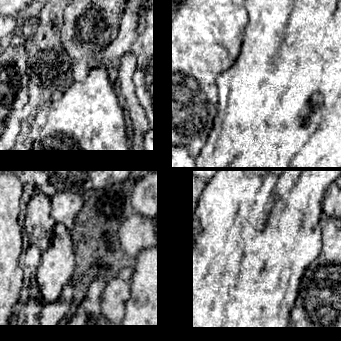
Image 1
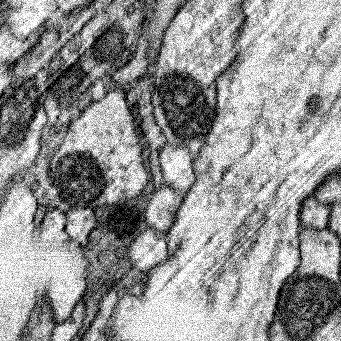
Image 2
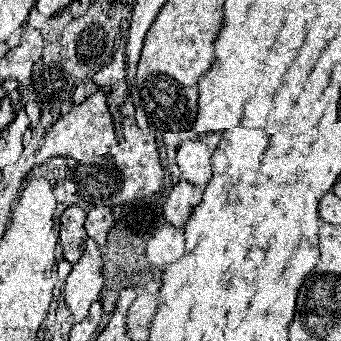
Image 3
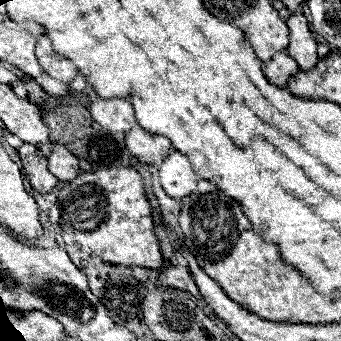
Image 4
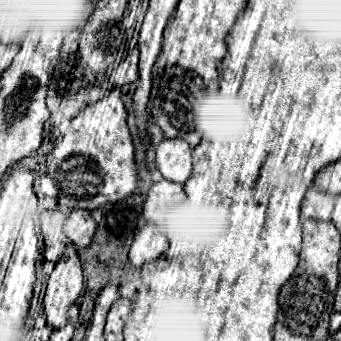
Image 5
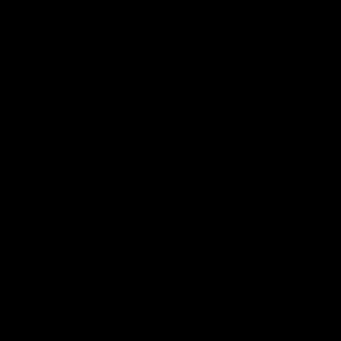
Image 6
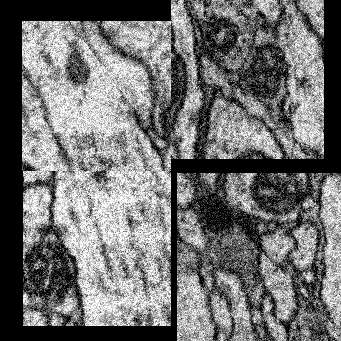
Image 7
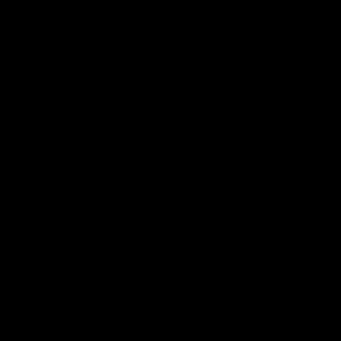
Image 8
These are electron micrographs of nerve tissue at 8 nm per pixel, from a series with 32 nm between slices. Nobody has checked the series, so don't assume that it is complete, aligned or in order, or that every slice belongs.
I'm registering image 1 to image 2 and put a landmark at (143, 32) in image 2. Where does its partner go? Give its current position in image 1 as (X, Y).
(125, 11)

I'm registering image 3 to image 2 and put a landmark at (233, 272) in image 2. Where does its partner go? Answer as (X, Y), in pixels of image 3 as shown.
(251, 270)

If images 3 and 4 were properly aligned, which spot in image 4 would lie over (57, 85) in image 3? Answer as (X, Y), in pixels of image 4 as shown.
(126, 292)

